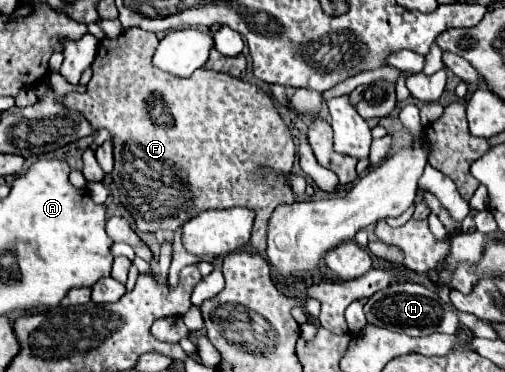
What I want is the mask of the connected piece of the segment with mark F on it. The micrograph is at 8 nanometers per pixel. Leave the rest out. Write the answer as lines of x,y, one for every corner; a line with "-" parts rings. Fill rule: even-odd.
126,28
118,38
104,38
104,40
100,40
98,56
96,56
96,60
92,64
92,80
88,82
86,92
84,94
78,94
78,92
66,94
62,104
66,104
66,108
70,108
72,112
78,112
78,114
86,116
86,120
90,122
90,126
94,130
106,128
110,132
112,144
114,144
114,170
110,174
112,176
112,186
118,190
120,202
132,214
132,218
136,222
136,228
140,232
154,234
156,230
178,230
182,224
186,224
188,220
192,220
200,212
244,206
244,208
250,208
250,210
256,212
254,228
252,228
252,236
250,236
250,246
256,252
260,252
260,256
262,256
264,250
266,250
266,222
268,222
270,214
274,212
274,208
278,204
288,204
288,202
294,202
296,198
294,198
292,190
286,184
282,184
280,180
272,180
272,178
258,180
258,178
252,178
250,174
256,168
256,164
266,164
266,166
274,168
276,172
286,172
286,174
292,170
292,162
294,162
296,150
294,150
294,142
292,142
290,130
286,128
286,124
282,122
280,114
276,112
270,96
264,94
260,88
256,88
256,86
252,86
252,84
248,84
248,82
244,82
240,78
234,78
234,76
228,76
228,74
222,74
222,72
214,72
214,70
208,70
208,68
196,70
190,78
178,78
178,76
172,76
172,74
166,74
166,72
158,70
156,66
152,66
152,56
158,44
159,39
156,38
156,34
140,30
140,28

